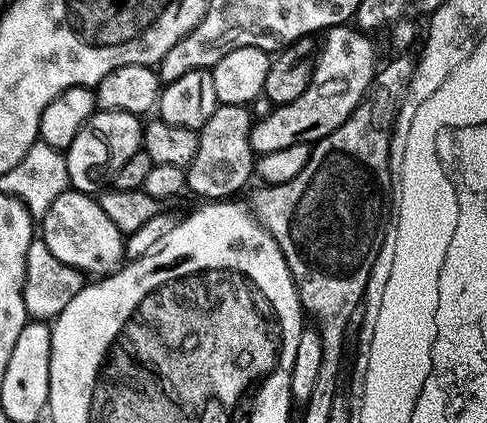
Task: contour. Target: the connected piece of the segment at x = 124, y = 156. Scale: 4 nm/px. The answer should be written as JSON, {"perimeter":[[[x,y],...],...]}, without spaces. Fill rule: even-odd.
{"perimeter":[[[94,111],[76,129],[72,141],[63,153],[69,185],[75,191],[89,194],[99,193],[99,188],[107,189],[120,167],[134,154],[142,151],[144,129],[141,117],[134,114]]]}

